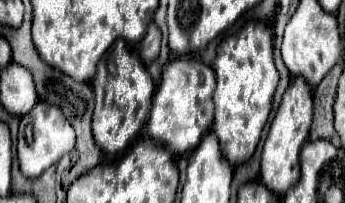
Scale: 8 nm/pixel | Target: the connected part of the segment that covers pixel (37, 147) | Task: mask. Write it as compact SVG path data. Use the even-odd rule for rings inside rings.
M37 102L29 114L21 116L19 136L17 136L17 156L21 164L21 172L29 178L41 176L49 166L57 164L65 154L69 154L75 146L75 132L61 110L49 102Z

